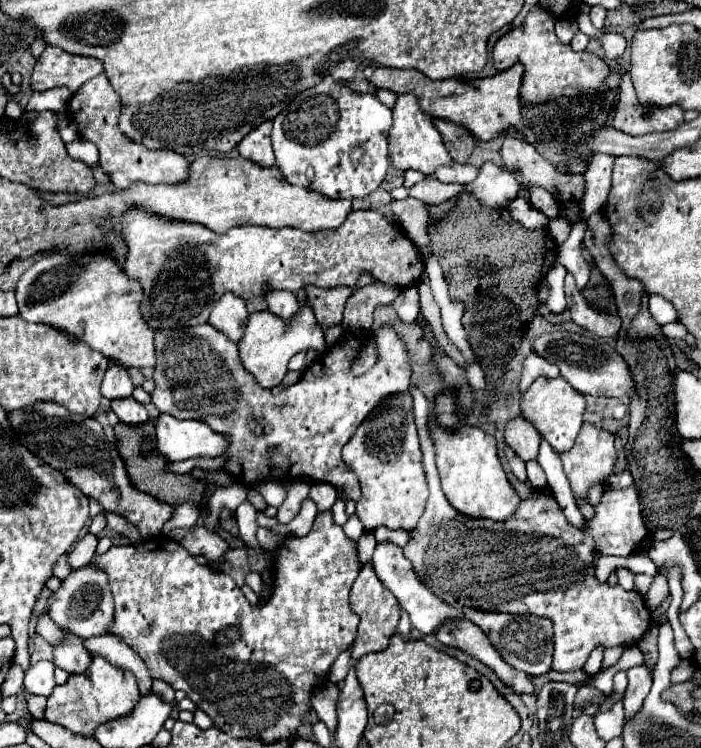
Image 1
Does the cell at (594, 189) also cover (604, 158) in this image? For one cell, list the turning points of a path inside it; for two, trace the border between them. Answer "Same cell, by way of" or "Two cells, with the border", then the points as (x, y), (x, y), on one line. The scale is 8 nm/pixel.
Same cell, by way of (593, 186)

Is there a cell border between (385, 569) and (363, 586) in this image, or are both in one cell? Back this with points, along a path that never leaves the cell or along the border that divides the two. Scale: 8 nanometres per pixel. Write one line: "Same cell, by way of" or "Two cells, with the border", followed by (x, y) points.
Two cells, with the border (371, 562), (373, 572), (376, 573), (381, 584), (384, 584), (384, 587), (397, 599), (397, 604), (400, 604), (401, 610)

